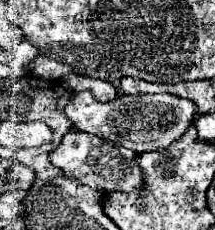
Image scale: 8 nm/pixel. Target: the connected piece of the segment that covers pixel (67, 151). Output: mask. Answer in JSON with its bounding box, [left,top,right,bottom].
[49,131,143,193]

